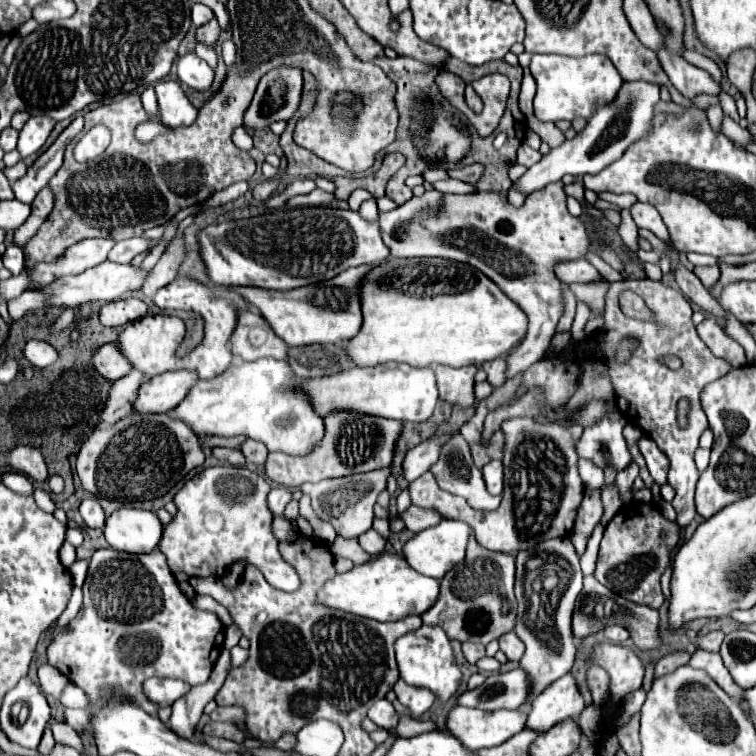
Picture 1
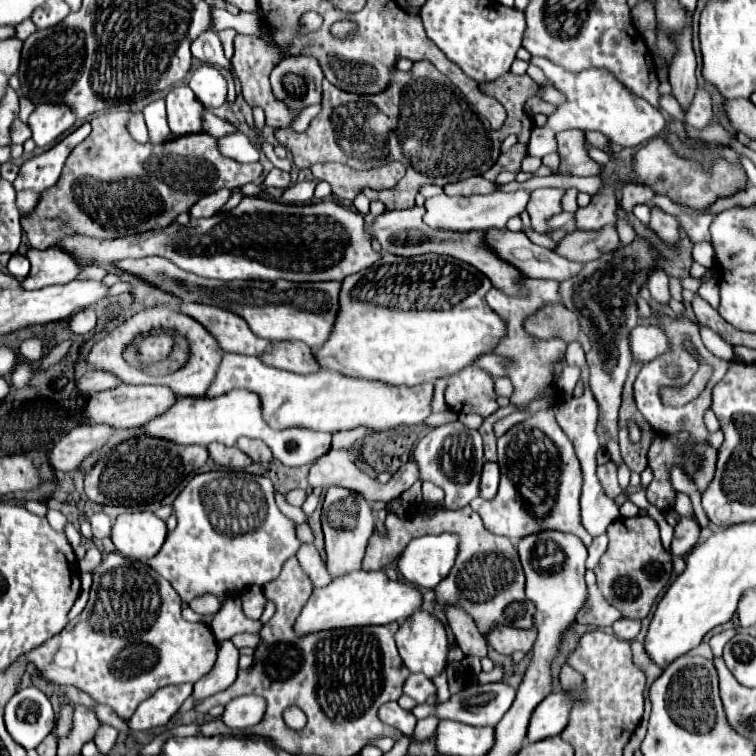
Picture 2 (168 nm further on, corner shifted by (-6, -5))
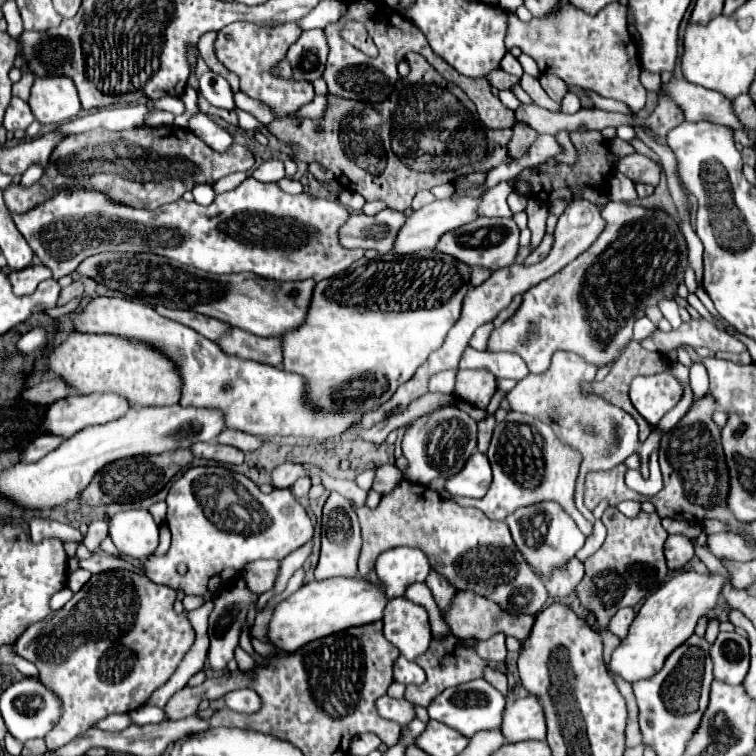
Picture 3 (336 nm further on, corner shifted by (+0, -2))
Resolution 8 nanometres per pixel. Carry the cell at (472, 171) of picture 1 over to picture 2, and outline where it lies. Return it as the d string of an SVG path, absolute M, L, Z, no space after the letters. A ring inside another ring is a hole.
M516 143L516 145L512 145L506 153L502 153L502 155L498 157L496 165L494 165L492 169L488 169L488 171L484 173L484 177L490 179L490 181L494 181L496 175L498 175L500 171L520 173L520 165L522 165L524 155L526 155L526 145L524 145L524 143Z

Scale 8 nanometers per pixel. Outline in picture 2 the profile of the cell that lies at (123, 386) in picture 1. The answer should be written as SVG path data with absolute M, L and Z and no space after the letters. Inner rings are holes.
M78 425L48 453L50 467L54 471L74 471L88 453L94 453L108 441L112 431L114 429L108 425Z

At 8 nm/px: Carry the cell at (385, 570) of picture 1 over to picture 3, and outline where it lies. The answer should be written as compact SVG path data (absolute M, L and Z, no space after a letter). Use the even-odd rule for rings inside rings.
M328 578L328 580L314 580L304 584L300 590L284 598L278 608L274 610L274 616L270 620L270 642L276 648L284 648L286 652L298 650L300 646L324 638L328 634L370 624L376 620L382 620L384 608L386 608L386 592L382 586L372 584L364 578Z

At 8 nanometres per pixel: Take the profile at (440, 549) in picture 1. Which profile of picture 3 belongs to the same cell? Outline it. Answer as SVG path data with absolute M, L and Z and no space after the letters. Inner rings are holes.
M398 546L382 552L376 560L376 574L384 584L386 596L396 598L404 594L404 588L414 582L424 582L432 566L426 552L412 546Z

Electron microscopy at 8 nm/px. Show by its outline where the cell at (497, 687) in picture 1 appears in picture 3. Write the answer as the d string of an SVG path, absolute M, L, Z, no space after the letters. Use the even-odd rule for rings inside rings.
M478 678L478 680L472 680L472 682L460 684L460 686L446 688L438 698L434 698L434 702L430 702L428 716L432 720L444 722L450 728L454 728L454 730L462 732L464 736L472 738L480 730L498 728L502 724L502 710L504 710L504 706L506 706L504 696L492 684L488 684L486 680Z

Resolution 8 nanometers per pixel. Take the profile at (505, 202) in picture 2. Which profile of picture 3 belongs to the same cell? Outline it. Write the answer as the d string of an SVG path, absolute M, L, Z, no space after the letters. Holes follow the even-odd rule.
M460 196L460 198L446 198L446 200L434 200L430 204L426 204L424 208L416 210L408 222L404 224L404 228L400 230L398 238L396 238L396 254L412 254L424 248L434 250L434 246L438 244L438 238L442 238L442 234L446 234L446 230L456 230L458 226L466 224L466 222L474 222L478 220L478 202L480 198L472 198L472 196Z

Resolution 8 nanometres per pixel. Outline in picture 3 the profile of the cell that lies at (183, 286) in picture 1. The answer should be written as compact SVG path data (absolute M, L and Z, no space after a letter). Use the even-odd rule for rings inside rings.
M74 332L48 356L50 370L60 374L78 394L116 392L132 406L168 406L182 396L182 378L176 364L146 342L130 342L116 334Z

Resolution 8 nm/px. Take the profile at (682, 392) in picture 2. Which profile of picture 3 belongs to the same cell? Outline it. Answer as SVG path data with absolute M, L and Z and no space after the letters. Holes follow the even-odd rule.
M632 340L630 346L626 346L624 352L620 354L620 358L614 362L612 370L608 372L608 376L606 376L604 380L600 382L584 383L582 389L585 394L596 394L600 396L600 398L604 398L606 402L610 402L612 406L618 406L618 408L626 410L628 414L632 414L634 420L636 420L638 426L640 426L640 442L644 442L644 440L648 438L648 434L650 434L654 428L652 428L652 426L636 412L636 408L632 406L632 402L630 402L630 398L628 398L628 388L630 388L630 382L632 382L634 376L640 376L640 374L660 374L660 372L664 372L666 368L670 368L670 362L668 362L668 358L666 358L664 354L660 354L660 352L650 352L650 350L642 348L636 340Z

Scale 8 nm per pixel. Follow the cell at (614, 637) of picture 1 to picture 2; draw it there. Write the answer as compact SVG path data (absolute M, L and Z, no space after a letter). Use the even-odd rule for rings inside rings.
M618 619L614 625L612 625L612 631L616 637L620 639L626 639L626 641L632 641L636 639L636 635L640 633L640 621L638 619Z

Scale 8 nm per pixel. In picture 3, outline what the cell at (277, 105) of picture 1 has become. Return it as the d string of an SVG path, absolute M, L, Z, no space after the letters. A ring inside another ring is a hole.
M308 30L290 46L288 54L272 74L278 78L294 78L314 82L324 74L324 62L328 54L328 44L322 30ZM298 70L298 72L296 72Z

